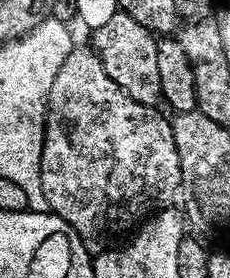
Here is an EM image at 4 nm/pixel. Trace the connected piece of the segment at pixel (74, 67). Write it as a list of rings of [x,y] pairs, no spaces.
[[[75,45],[65,58],[64,65],[57,72],[57,79],[53,83],[52,92],[49,93],[47,120],[44,129],[43,148],[41,149],[41,188],[45,193],[50,210],[60,215],[66,223],[81,237],[85,249],[92,257],[109,251],[120,242],[118,240],[127,230],[138,228],[148,217],[154,215],[157,209],[166,208],[176,202],[181,191],[181,161],[177,157],[177,145],[173,141],[171,119],[162,115],[162,110],[141,105],[141,101],[133,101],[117,81],[105,73],[105,65],[101,57],[90,46]]]

